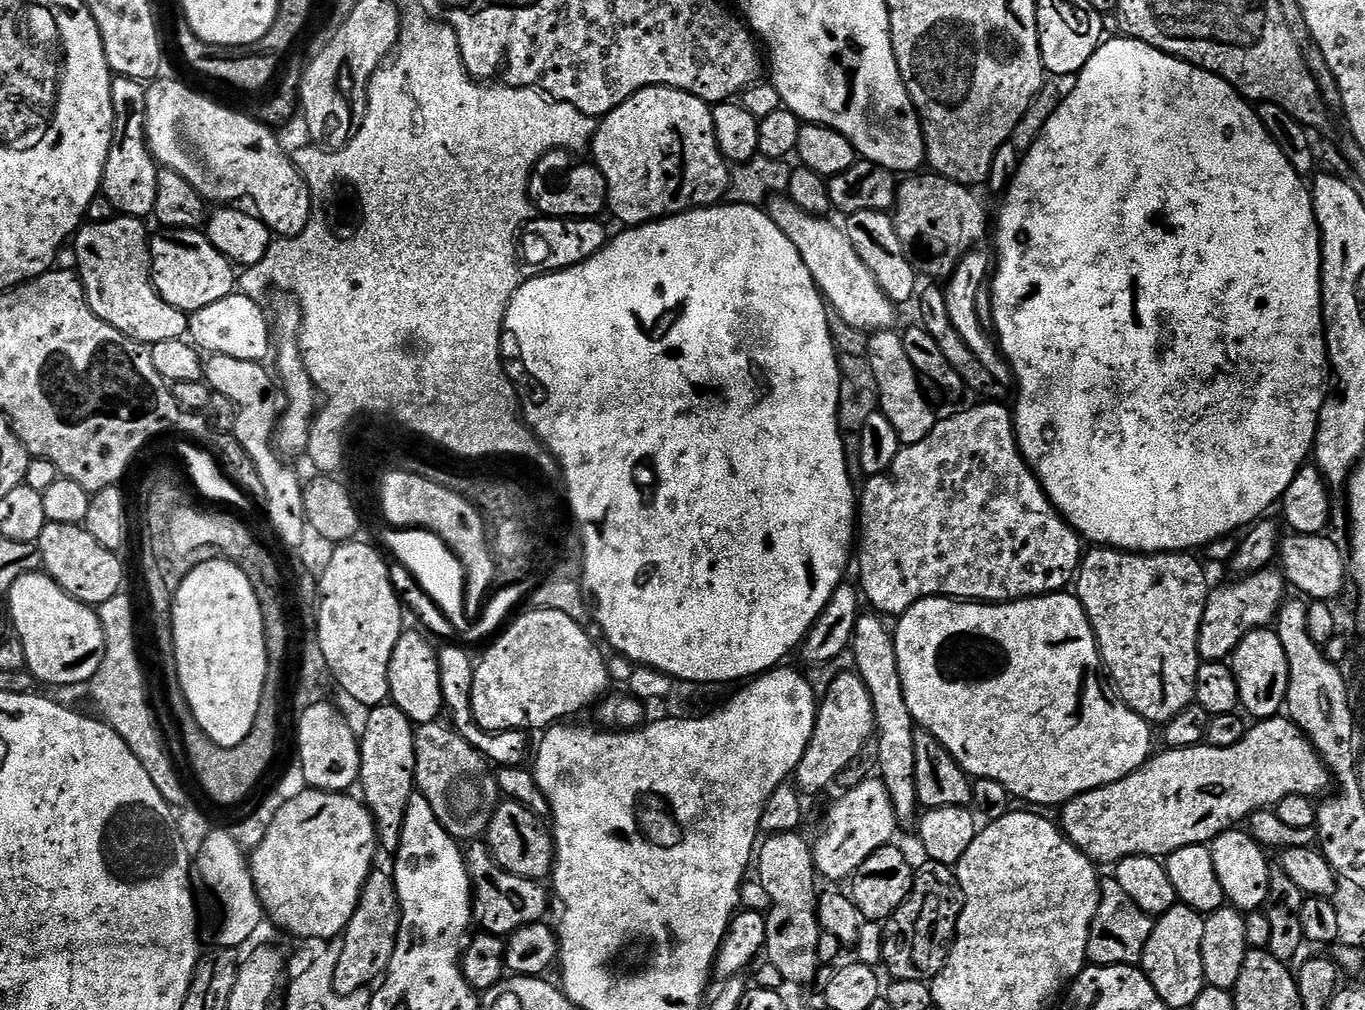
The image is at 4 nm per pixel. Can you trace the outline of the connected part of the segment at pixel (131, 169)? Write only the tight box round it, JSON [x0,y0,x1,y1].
[102,76,158,217]

